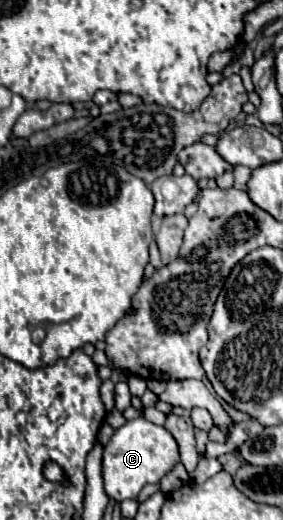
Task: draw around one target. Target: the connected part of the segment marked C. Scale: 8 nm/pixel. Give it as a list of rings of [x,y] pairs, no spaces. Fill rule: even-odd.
[[[144,417],[132,419],[124,427],[116,429],[112,439],[104,445],[104,459],[102,459],[104,489],[108,497],[114,497],[118,503],[124,499],[136,499],[136,495],[144,485],[158,483],[178,463],[180,463],[178,443],[174,441],[170,431],[146,421]]]

